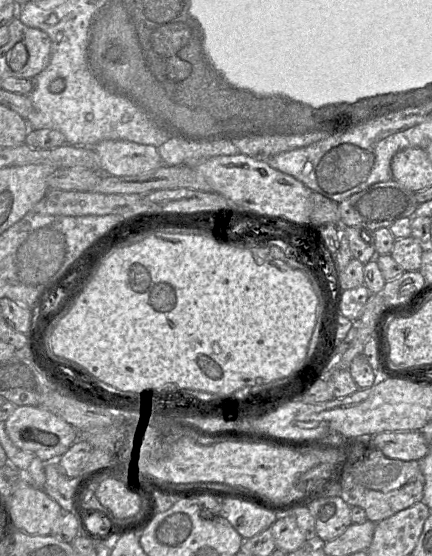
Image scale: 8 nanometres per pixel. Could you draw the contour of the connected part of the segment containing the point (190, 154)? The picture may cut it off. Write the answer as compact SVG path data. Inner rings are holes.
M173 136L157 148L164 165L196 167L210 158L241 154L230 140L192 141Z

